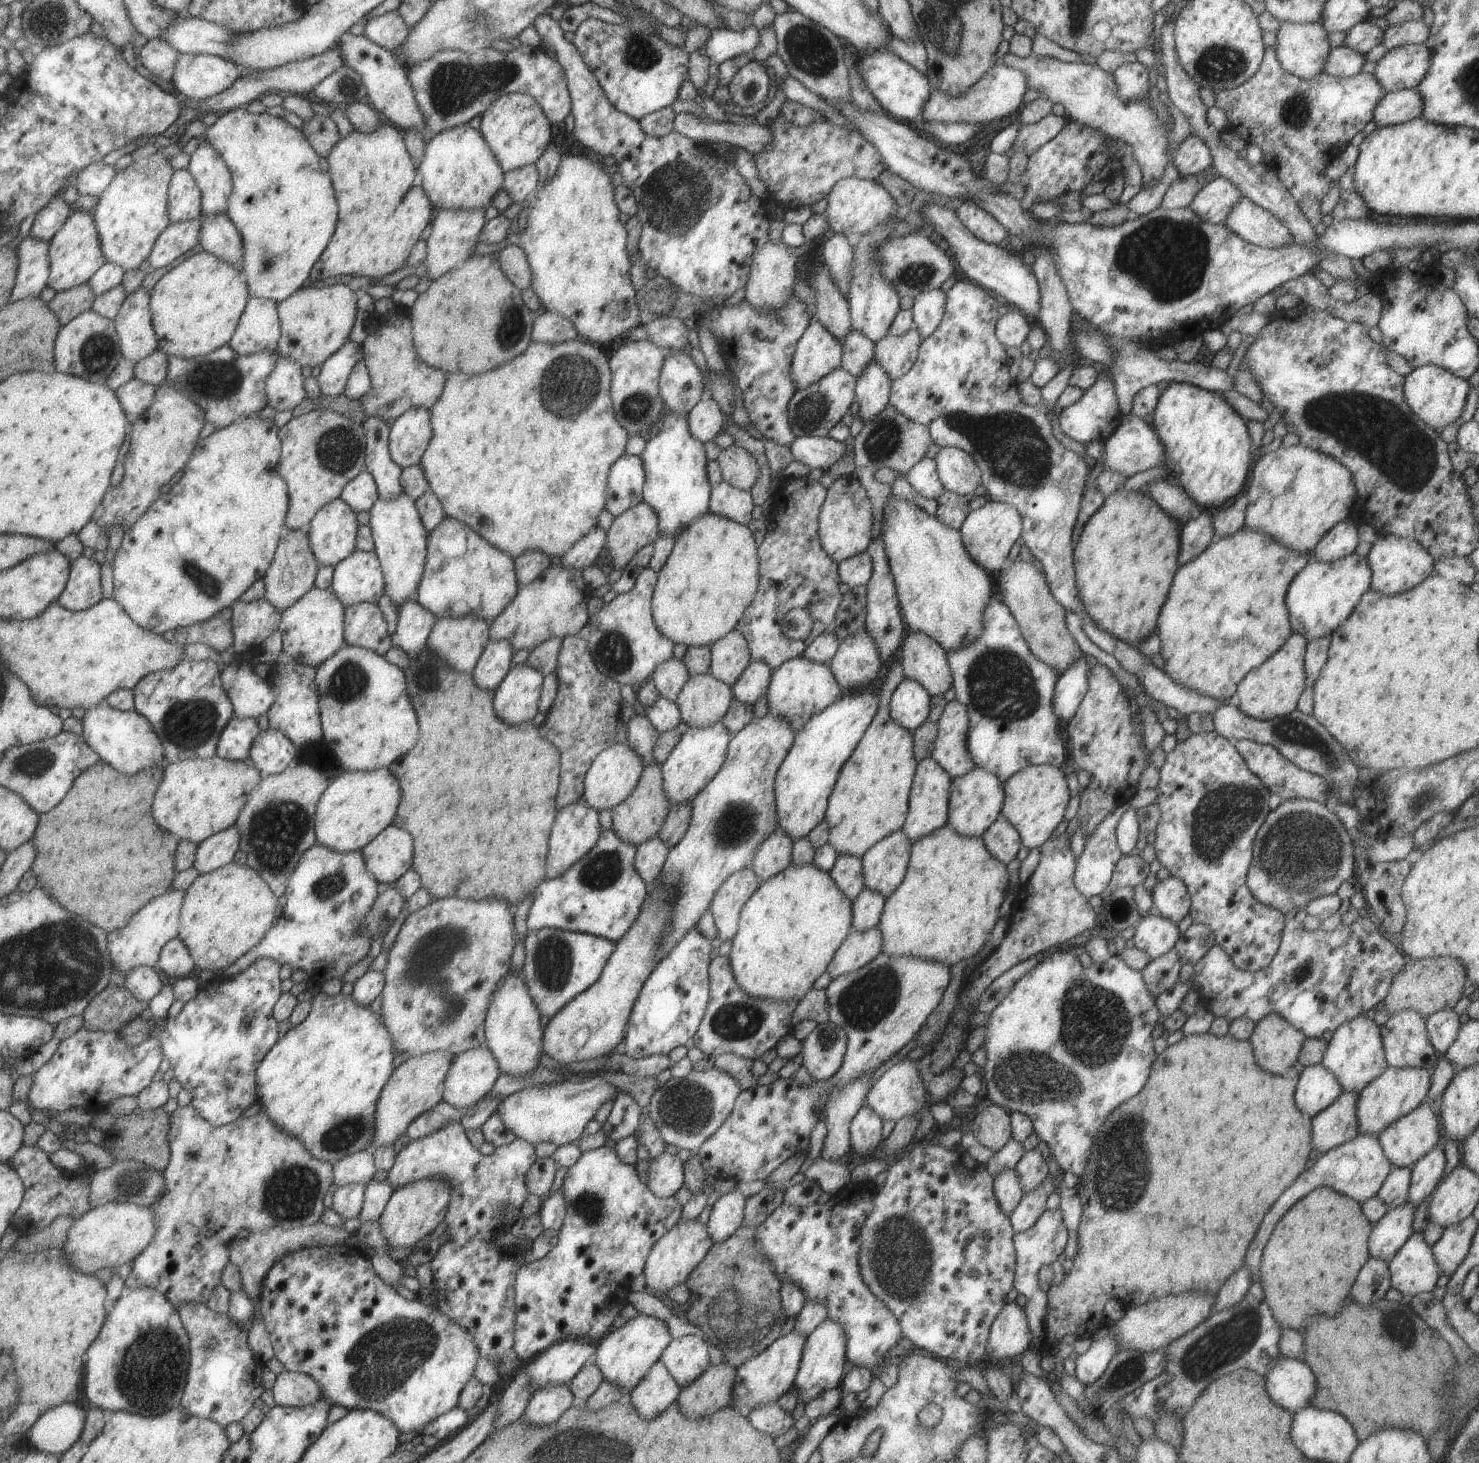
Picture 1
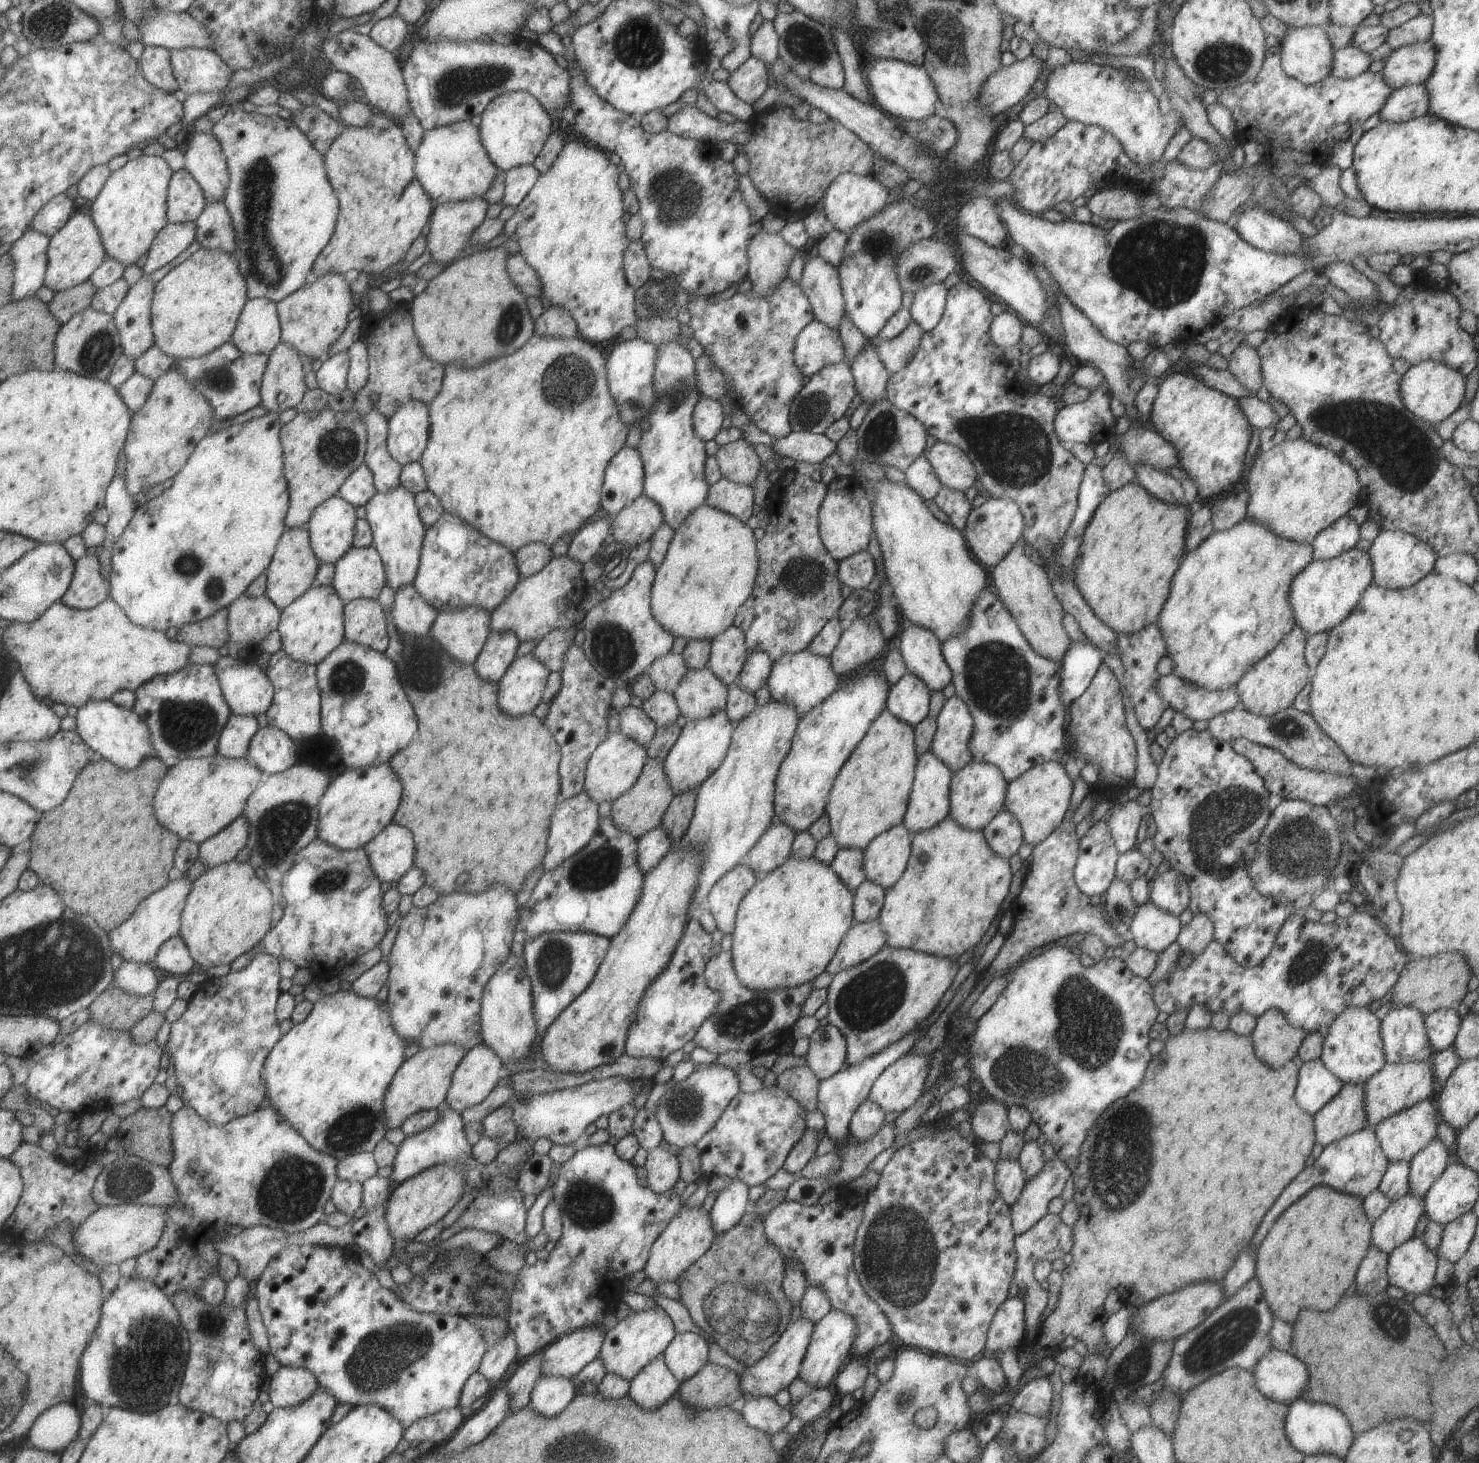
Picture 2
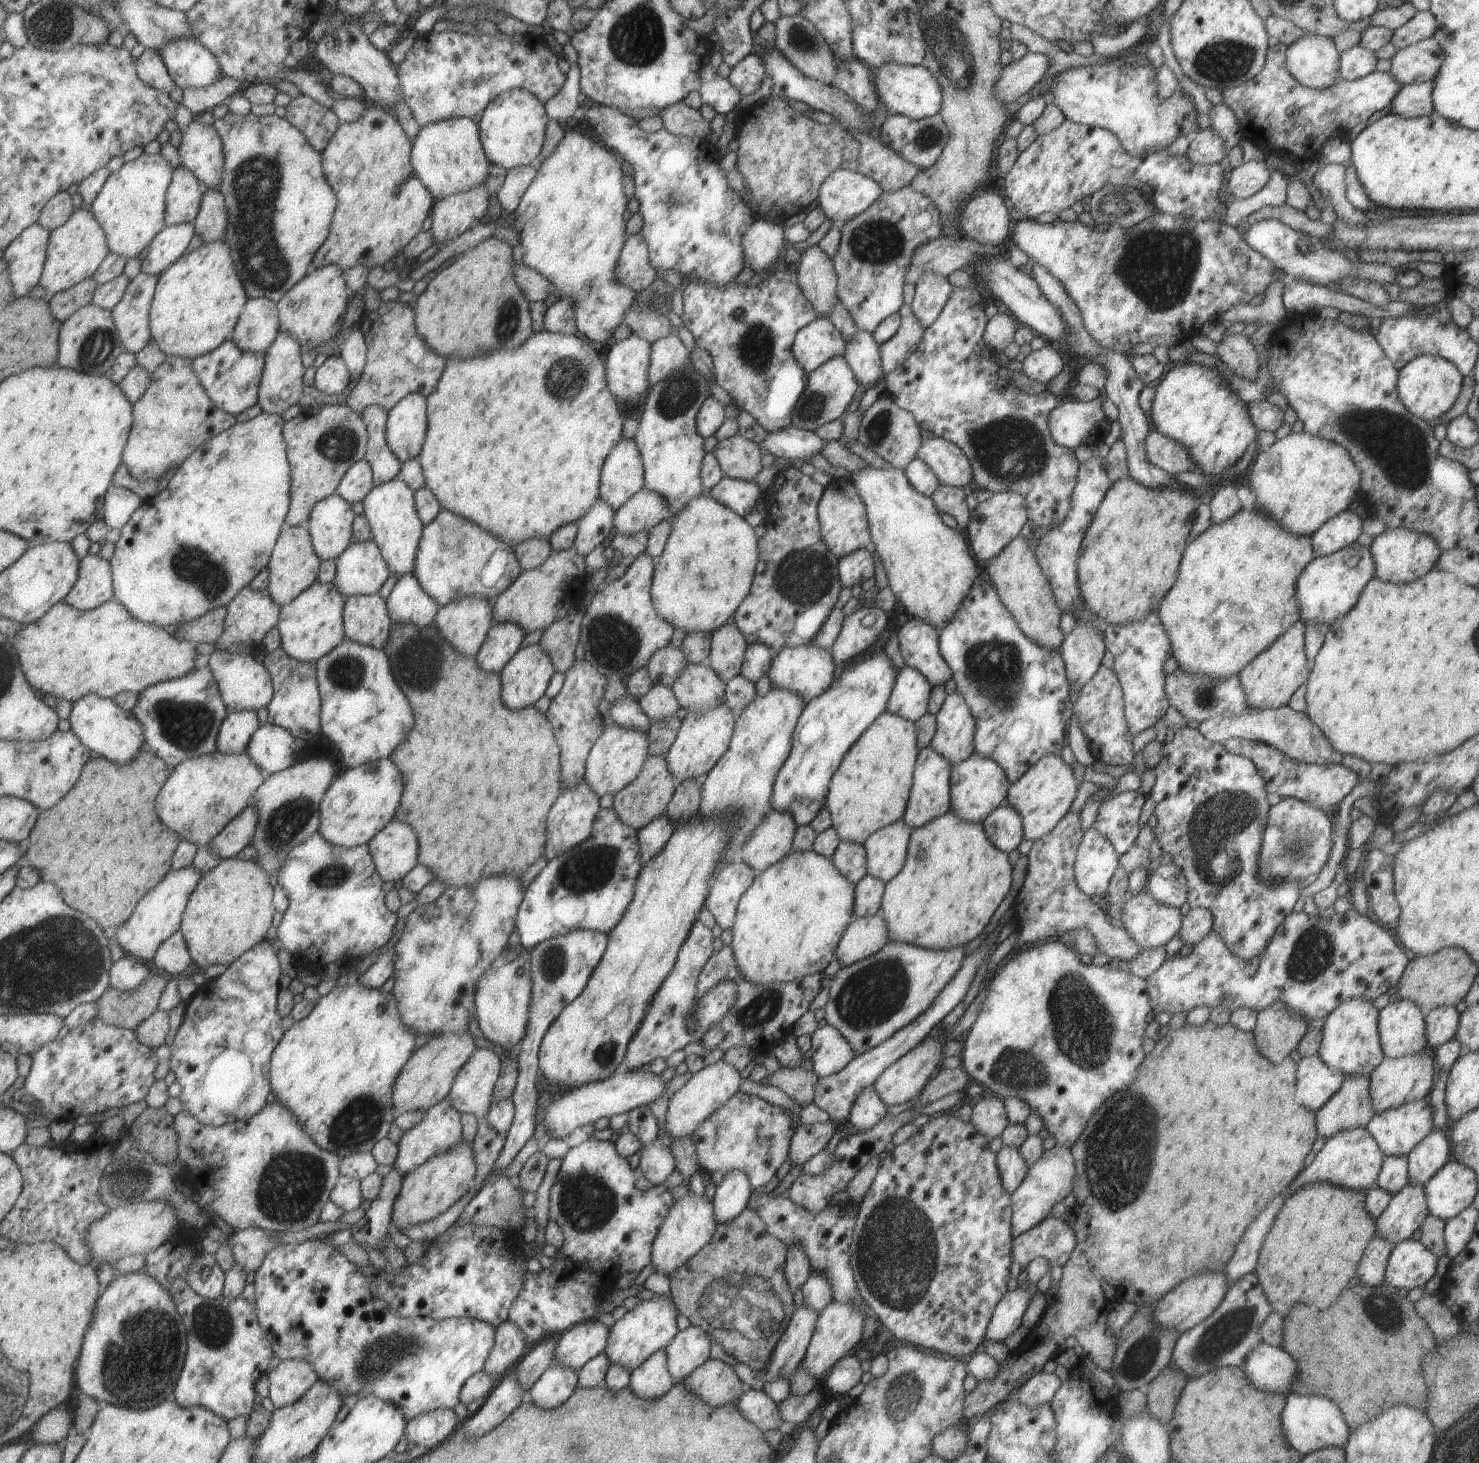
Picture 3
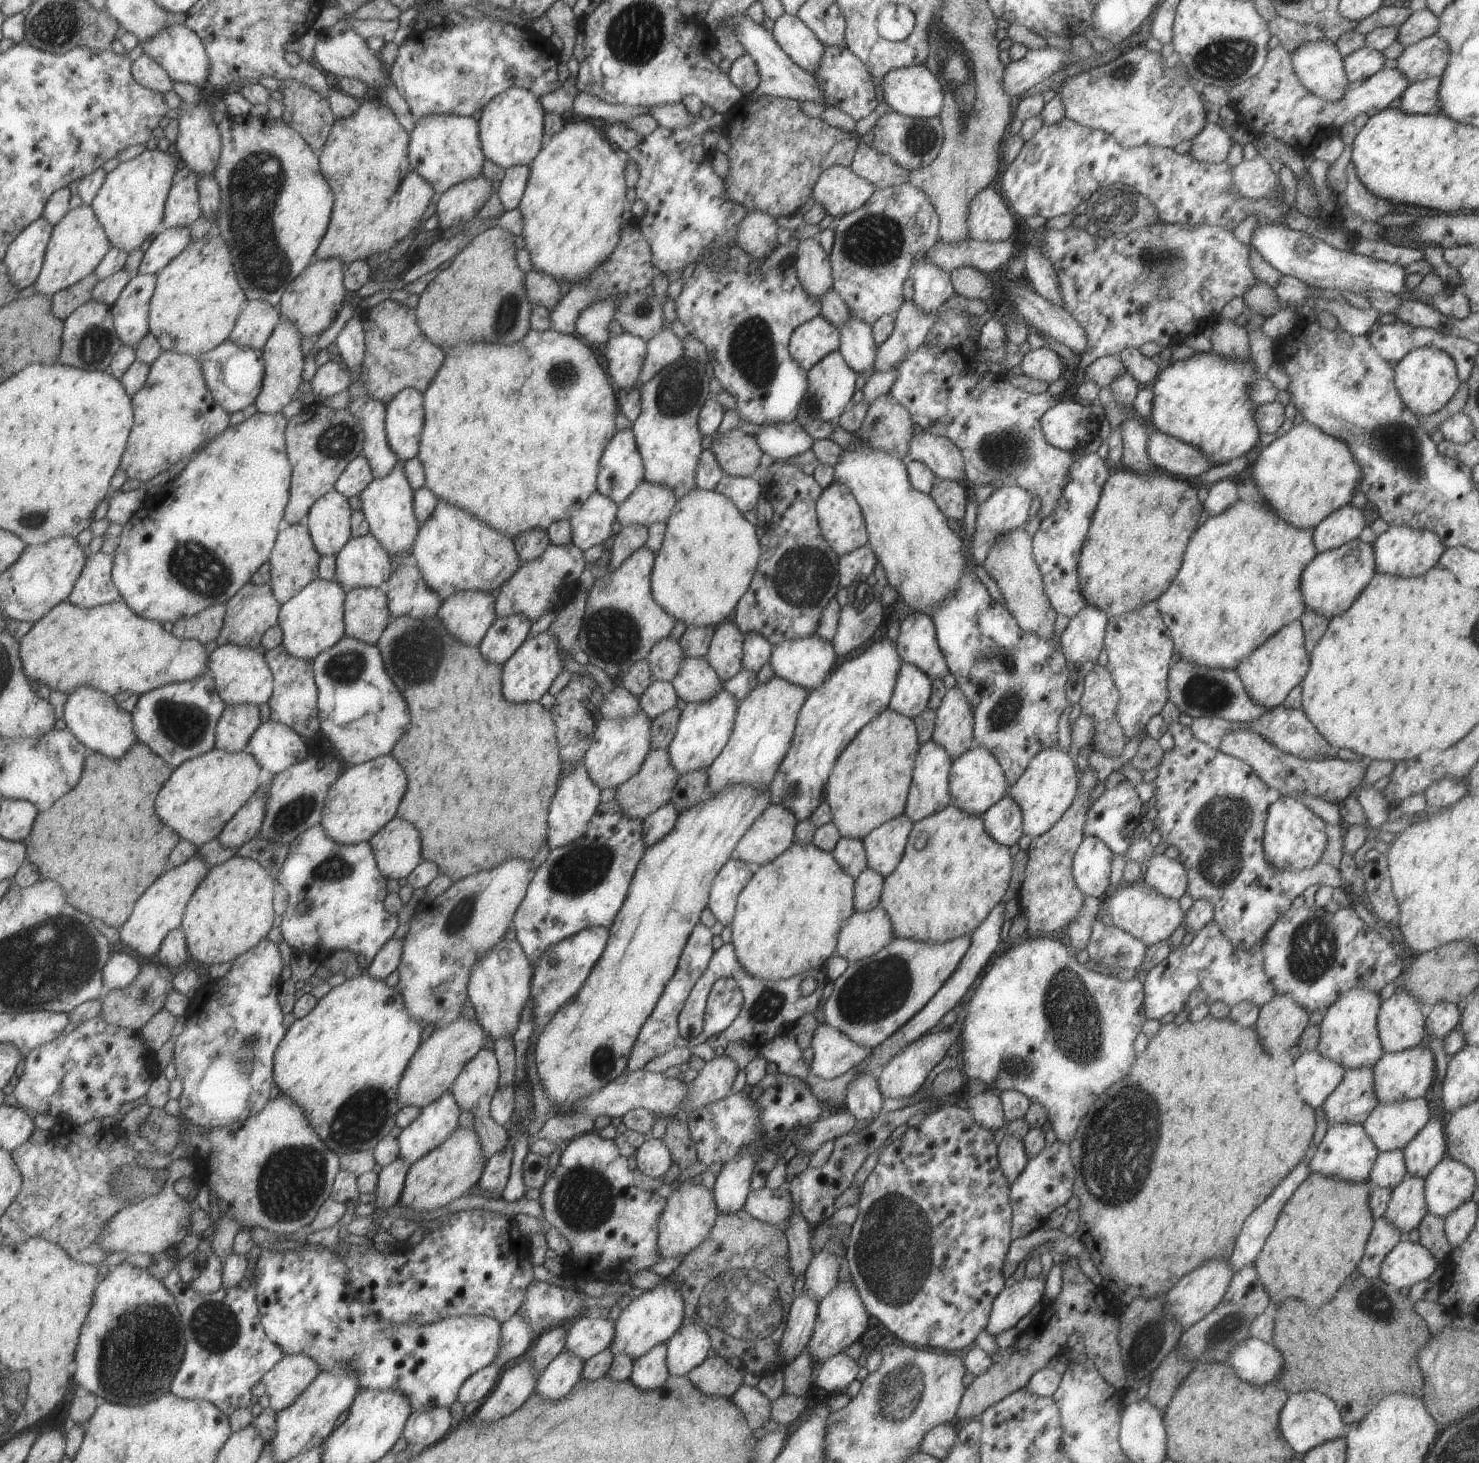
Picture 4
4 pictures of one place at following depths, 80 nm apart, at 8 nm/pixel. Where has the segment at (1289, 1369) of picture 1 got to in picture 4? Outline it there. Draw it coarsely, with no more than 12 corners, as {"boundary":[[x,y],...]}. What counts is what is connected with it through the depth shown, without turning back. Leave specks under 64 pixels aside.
{"boundary":[[1249,1337],[1227,1363],[1249,1384],[1277,1383],[1282,1354]]}

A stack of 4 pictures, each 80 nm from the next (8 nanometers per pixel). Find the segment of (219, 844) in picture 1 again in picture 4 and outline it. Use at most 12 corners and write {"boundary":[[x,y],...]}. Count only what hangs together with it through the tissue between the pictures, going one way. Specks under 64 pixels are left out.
{"boundary":[[262,787],[218,836],[223,848],[239,850],[258,835],[267,814]]}

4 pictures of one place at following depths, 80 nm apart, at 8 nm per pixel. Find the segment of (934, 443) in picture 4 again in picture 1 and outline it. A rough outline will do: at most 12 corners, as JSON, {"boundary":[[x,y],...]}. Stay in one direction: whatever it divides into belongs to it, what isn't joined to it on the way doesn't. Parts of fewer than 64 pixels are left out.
{"boundary":[[941,446],[933,462],[944,490],[972,497],[981,472]]}

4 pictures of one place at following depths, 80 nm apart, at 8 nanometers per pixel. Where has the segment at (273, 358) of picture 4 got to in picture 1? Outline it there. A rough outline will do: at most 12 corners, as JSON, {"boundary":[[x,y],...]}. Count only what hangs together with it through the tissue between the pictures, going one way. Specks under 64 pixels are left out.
{"boundary":[[281,356],[267,378],[267,400],[293,411],[306,399],[301,364]]}

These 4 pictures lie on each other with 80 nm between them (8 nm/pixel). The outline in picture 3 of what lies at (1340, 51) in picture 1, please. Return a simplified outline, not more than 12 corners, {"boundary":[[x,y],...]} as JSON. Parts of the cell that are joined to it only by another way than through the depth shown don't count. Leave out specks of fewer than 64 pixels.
{"boundary":[[1355,45],[1339,53],[1338,75],[1348,81],[1375,70],[1374,52]]}

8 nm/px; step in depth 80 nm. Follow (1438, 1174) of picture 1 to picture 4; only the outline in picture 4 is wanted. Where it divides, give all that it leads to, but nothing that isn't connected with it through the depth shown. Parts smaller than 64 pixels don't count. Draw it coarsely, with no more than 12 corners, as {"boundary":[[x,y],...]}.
{"boundary":[[1442,1113],[1404,1146],[1406,1172],[1424,1179],[1446,1154]]}

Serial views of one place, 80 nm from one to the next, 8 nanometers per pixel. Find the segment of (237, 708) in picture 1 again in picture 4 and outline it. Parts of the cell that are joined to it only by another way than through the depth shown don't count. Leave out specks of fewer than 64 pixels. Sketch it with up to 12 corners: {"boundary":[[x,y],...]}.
{"boundary":[[228,644],[209,655],[227,705],[268,703],[265,650]]}

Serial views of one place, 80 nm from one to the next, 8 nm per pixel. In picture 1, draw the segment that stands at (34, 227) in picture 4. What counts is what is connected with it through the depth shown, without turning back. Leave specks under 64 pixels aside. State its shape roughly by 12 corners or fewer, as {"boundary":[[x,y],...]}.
{"boundary":[[50,242],[18,245],[12,301],[38,298],[51,277]]}

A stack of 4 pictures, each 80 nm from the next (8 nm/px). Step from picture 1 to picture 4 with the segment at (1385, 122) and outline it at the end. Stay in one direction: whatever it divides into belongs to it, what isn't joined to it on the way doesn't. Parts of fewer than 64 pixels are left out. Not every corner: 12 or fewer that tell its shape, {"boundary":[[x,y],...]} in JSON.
{"boundary":[[1439,77],[1409,83],[1399,110],[1437,115]]}

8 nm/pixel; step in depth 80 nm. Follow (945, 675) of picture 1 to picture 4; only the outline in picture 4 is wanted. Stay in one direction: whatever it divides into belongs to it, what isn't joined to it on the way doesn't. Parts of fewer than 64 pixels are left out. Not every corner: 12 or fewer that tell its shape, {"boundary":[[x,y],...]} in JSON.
{"boundary":[[913,613],[900,623],[901,662],[930,679],[949,673],[931,617]]}

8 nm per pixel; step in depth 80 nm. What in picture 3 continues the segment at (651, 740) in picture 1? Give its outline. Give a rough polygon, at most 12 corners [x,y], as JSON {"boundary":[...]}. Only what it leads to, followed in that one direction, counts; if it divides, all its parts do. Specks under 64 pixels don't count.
{"boundary":[[629,694],[610,704],[619,728],[644,735],[652,723]]}

